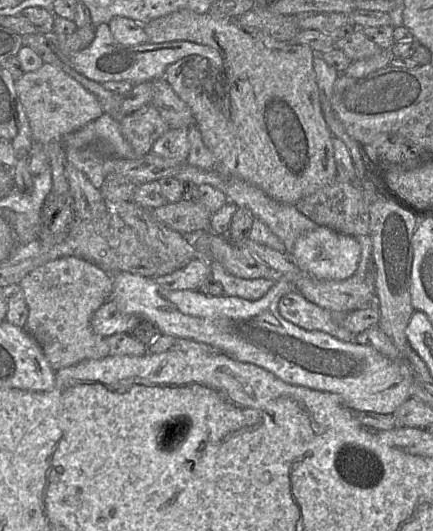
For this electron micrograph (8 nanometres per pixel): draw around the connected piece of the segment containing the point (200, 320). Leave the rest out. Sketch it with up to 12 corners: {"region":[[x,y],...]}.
{"region":[[115,273],[109,300],[161,335],[206,343],[283,382],[392,414],[406,364],[256,301]]}

